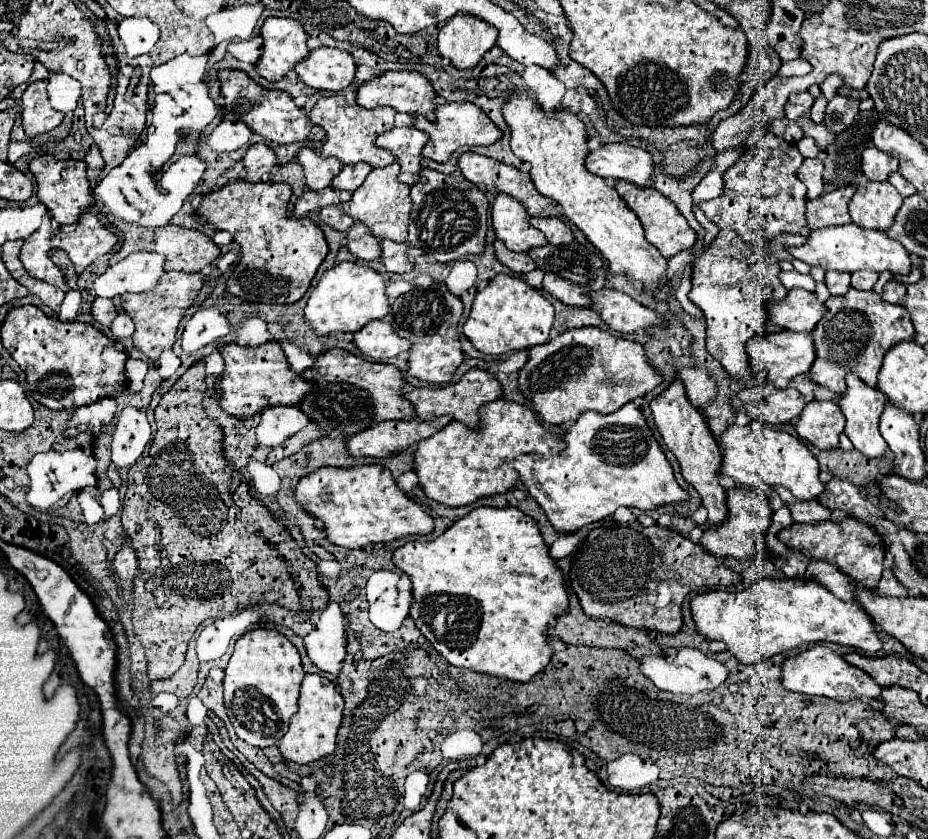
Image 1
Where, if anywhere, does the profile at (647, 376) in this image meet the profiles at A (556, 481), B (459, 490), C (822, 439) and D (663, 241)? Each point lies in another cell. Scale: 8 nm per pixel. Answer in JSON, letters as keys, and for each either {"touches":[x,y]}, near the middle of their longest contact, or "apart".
{"A":{"touches":[599,413]},"B":{"touches":[537,418]},"C":"apart","D":"apart"}

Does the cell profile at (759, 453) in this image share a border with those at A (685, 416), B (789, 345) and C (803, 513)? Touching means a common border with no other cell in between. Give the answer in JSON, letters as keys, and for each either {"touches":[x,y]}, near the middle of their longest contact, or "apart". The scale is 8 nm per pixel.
{"A":{"touches":[721,457]},"B":"apart","C":{"touches":[802,499]}}

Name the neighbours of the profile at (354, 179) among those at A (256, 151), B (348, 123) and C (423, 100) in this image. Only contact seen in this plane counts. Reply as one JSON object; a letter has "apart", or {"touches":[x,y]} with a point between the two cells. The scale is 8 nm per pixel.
{"A":"apart","B":{"touches":[358,162]},"C":"apart"}

